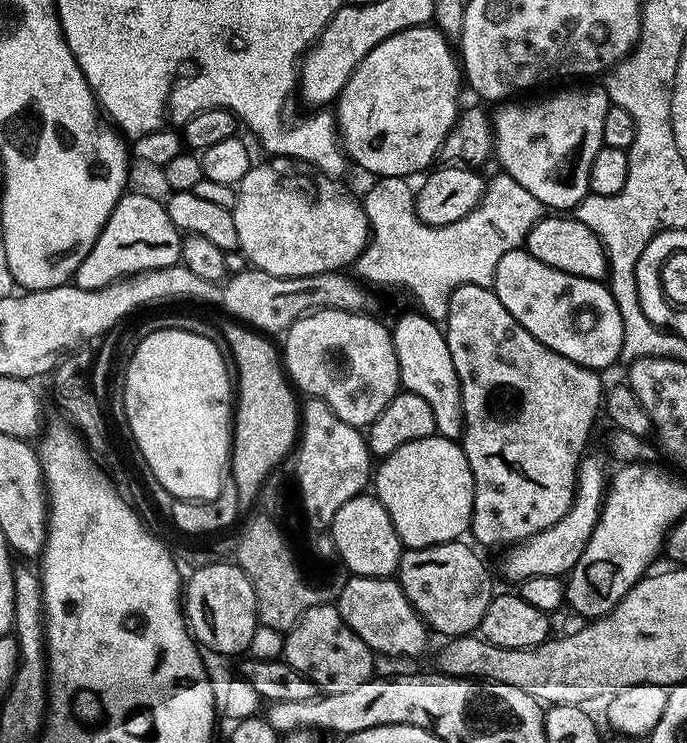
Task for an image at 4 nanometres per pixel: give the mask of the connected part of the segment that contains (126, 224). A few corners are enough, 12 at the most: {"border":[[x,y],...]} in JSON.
{"border":[[125,191],[76,268],[94,290],[182,260],[168,209]]}

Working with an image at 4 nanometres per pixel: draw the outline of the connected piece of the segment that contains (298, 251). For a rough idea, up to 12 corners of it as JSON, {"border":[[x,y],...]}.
{"border":[[268,164],[236,185],[238,250],[292,279],[353,267],[371,235],[333,181]]}

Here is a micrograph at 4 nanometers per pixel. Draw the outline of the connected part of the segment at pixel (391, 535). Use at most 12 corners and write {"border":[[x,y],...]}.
{"border":[[372,494],[343,501],[330,535],[353,576],[388,578],[402,545]]}

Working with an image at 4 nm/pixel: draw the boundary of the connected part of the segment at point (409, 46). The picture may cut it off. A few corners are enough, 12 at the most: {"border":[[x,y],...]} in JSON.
{"border":[[436,26],[386,38],[334,104],[347,159],[431,169],[456,124]]}

